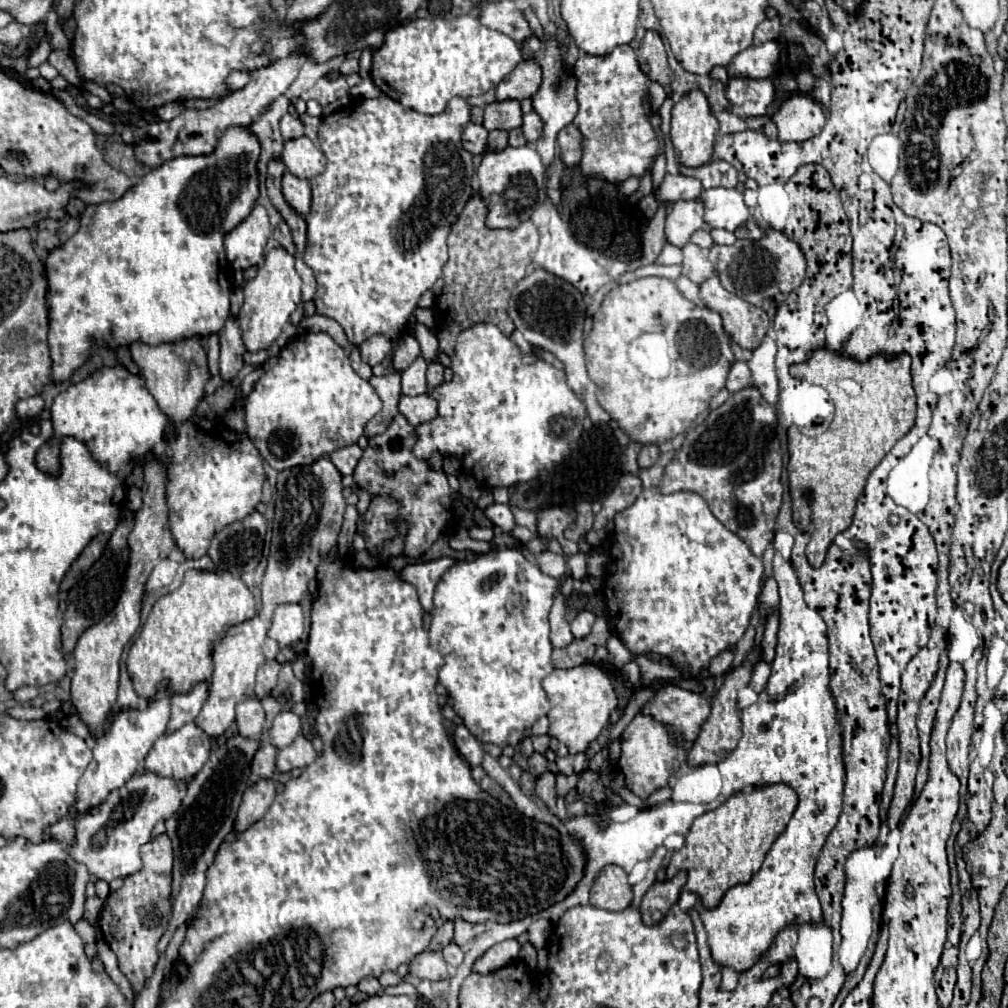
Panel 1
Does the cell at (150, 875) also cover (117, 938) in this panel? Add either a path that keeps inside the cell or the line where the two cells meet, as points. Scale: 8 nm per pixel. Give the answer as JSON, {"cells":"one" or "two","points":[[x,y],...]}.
{"cells":"one","points":[[150,888],[130,913],[121,933]]}

